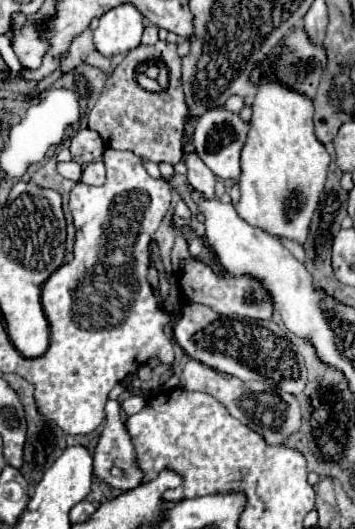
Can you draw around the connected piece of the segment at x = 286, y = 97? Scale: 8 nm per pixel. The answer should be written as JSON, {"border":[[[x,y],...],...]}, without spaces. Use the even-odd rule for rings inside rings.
{"border":[[[267,69],[257,83],[251,109],[251,129],[241,149],[241,175],[237,181],[241,199],[237,213],[249,225],[271,235],[305,243],[329,169],[329,153],[313,133],[313,103],[303,93],[295,93],[275,81],[275,75]]]}

